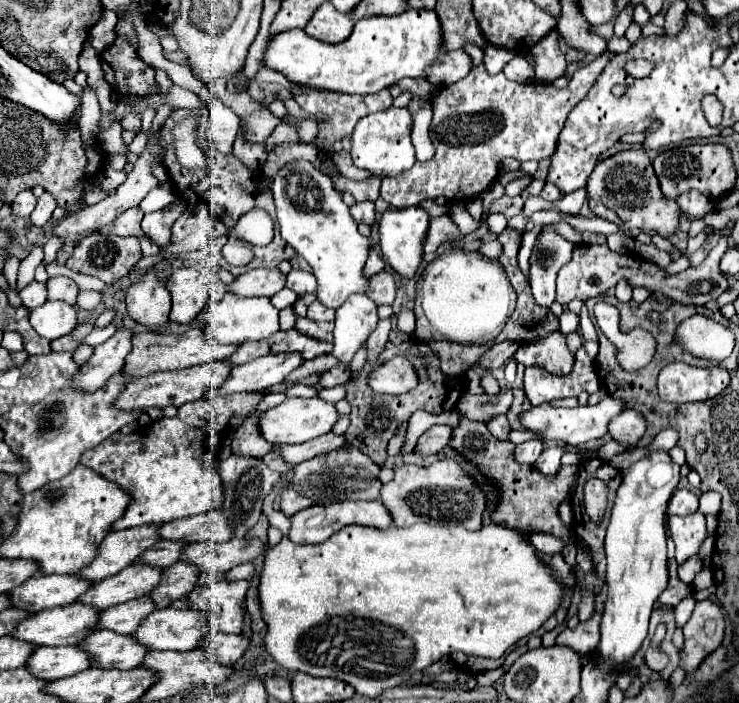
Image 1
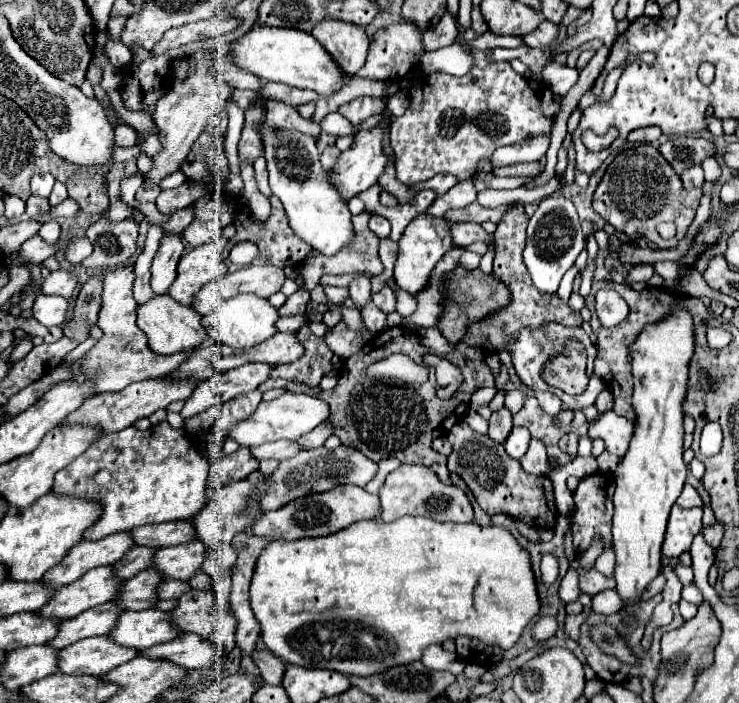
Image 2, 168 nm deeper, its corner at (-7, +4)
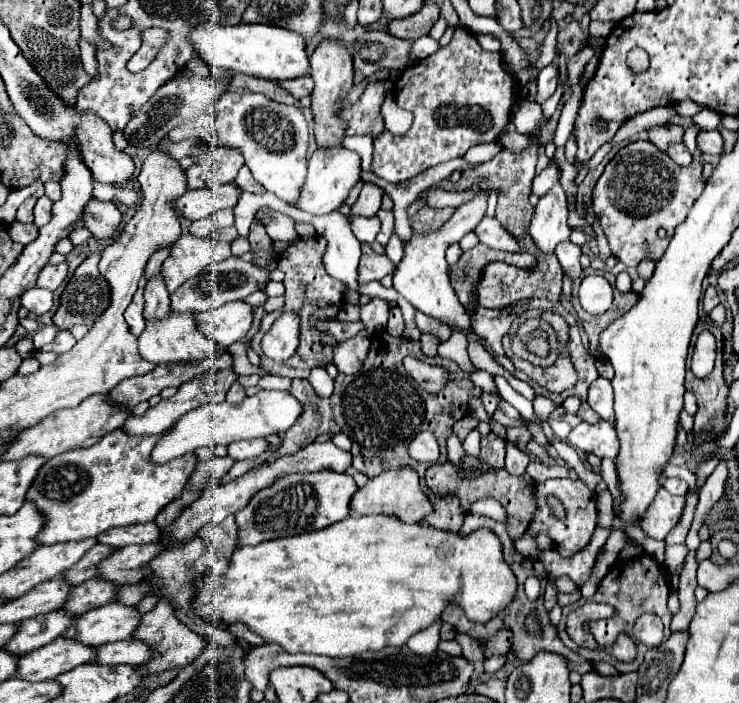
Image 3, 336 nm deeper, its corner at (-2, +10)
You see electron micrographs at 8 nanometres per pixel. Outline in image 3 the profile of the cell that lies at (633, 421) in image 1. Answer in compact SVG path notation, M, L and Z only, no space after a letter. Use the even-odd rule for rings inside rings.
M599 420L597 424L581 422L569 434L569 444L585 450L587 454L597 454L599 458L615 458L619 450L619 440L615 432L615 424L609 420Z

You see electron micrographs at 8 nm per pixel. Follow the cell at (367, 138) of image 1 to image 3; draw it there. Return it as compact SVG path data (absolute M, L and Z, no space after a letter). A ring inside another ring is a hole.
M343 146L317 148L309 160L307 180L305 180L301 198L295 206L305 212L311 212L311 214L331 214L345 202L349 190L359 180L361 180L361 156L357 152L343 148Z

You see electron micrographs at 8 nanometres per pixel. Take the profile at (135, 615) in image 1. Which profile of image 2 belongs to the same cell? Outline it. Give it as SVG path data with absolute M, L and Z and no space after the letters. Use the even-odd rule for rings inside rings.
M106 602L92 610L84 610L84 614L78 614L76 618L62 620L58 626L56 638L52 638L48 646L62 650L68 644L78 642L78 640L84 640L90 636L104 636L114 628L116 618L120 614L122 610L114 602Z

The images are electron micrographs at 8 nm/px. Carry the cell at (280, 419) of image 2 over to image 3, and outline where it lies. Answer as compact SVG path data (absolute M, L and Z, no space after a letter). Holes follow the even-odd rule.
M261 390L255 396L245 398L241 404L207 404L191 414L181 416L169 432L163 434L163 438L153 448L153 462L169 462L173 458L179 458L187 452L193 452L201 446L215 448L217 444L229 446L237 440L249 440L249 438L265 438L271 434L285 432L295 424L295 420L301 416L303 406L301 402L285 390Z

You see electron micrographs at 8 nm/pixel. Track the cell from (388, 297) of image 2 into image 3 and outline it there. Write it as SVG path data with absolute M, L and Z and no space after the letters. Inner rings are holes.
M371 298L371 302L361 308L361 322L371 334L383 330L387 326L387 318L389 318L389 302L383 298Z

